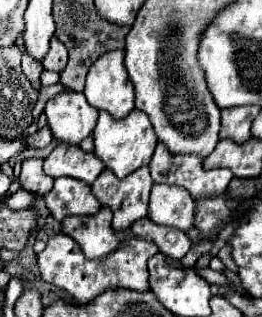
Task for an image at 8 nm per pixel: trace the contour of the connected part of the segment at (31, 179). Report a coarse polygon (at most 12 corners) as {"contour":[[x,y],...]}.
{"contour":[[42,158],[24,160],[18,180],[44,196],[54,180],[42,172]]}

